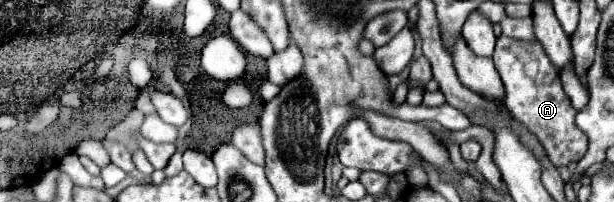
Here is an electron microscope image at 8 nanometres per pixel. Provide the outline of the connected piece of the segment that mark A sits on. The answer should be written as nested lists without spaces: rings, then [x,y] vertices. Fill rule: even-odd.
[[[499,36],[493,62],[505,84],[505,108],[539,138],[553,166],[569,166],[579,162],[587,150],[587,136],[577,128],[577,112],[571,106],[571,100],[561,86],[559,74],[549,62],[541,44]]]

